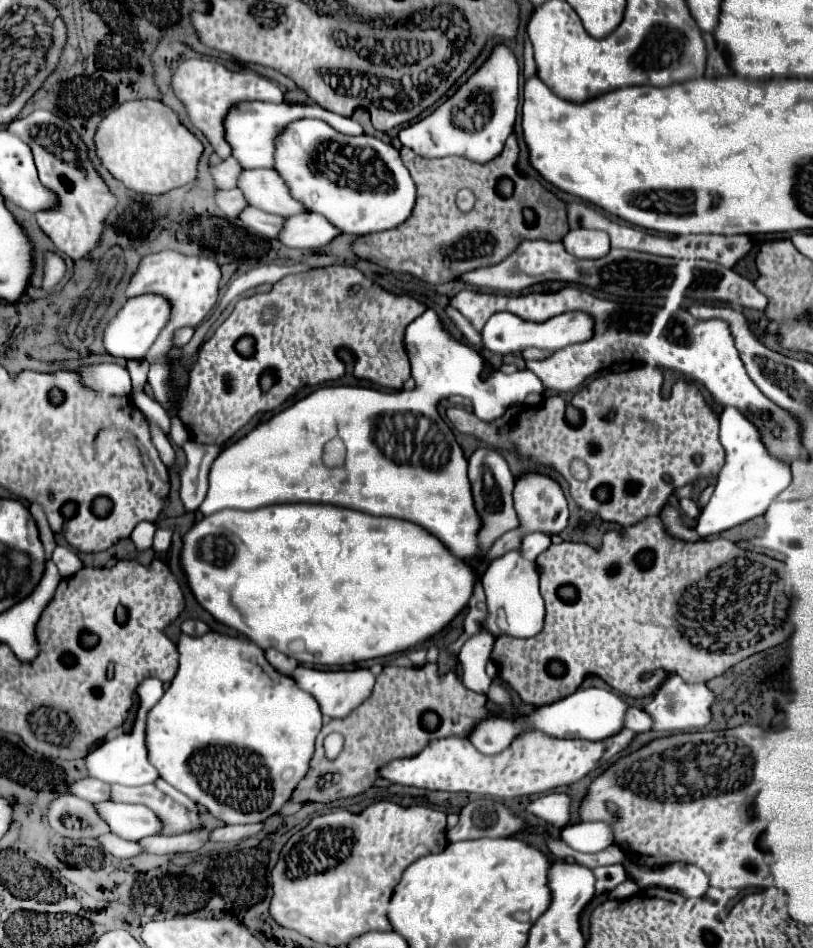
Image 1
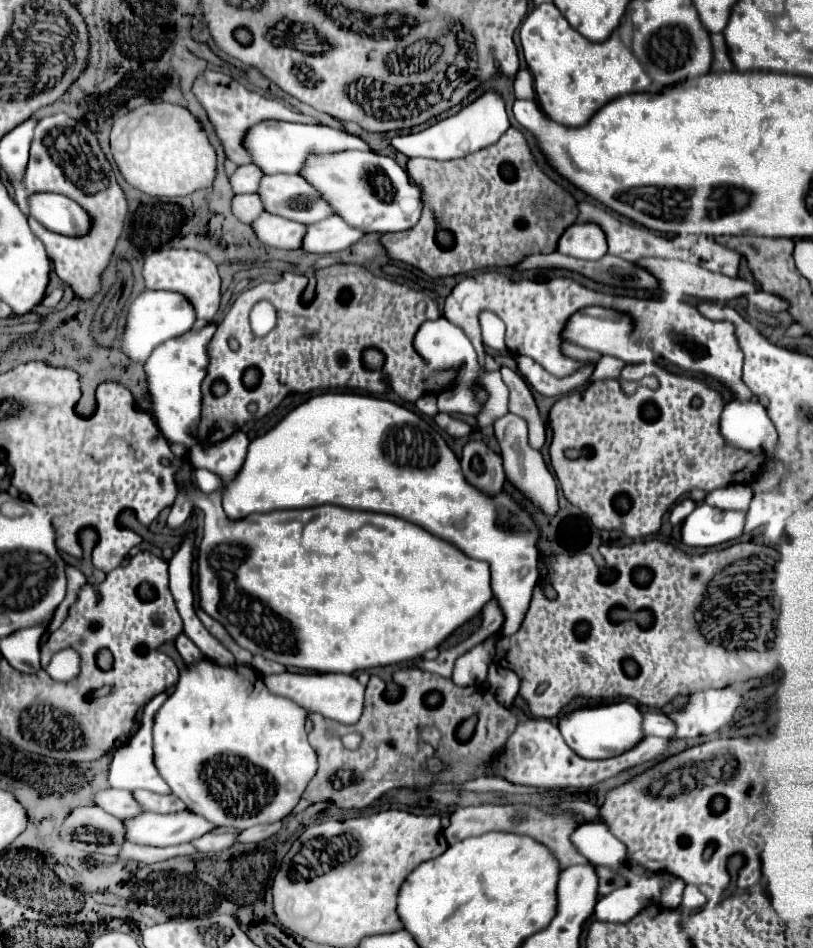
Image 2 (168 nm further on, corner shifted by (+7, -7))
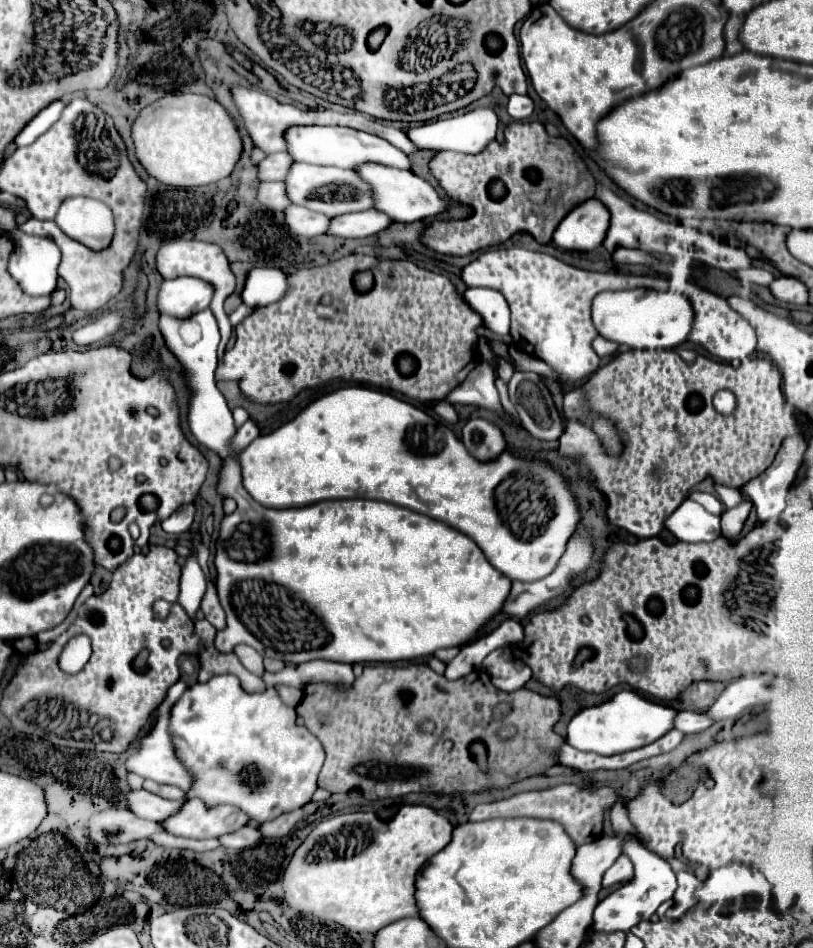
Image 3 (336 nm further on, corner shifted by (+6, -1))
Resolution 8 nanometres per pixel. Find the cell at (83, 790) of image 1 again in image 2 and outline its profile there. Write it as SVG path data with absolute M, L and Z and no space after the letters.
M100 790L94 794L94 804L116 818L130 818L142 812L128 790Z

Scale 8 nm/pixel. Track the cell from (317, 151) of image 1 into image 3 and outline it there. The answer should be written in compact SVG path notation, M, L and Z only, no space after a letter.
M363 164L357 168L357 172L359 176L363 174L363 178L375 188L375 208L379 212L387 212L387 216L391 216L391 220L395 222L417 222L435 218L449 208L449 200L443 200L427 180L409 170L383 168L381 164Z

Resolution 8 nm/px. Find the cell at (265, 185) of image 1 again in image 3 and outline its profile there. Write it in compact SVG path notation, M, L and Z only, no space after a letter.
M295 162L285 178L285 184L287 184L287 194L291 196L293 204L311 208L311 210L321 212L329 218L349 214L349 212L369 210L375 204L373 202L373 188L355 170Z

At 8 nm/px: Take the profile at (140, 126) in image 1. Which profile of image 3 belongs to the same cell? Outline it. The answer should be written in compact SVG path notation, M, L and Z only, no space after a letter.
M173 94L147 106L133 124L135 152L151 176L169 186L205 186L227 178L243 152L231 114L209 96Z

